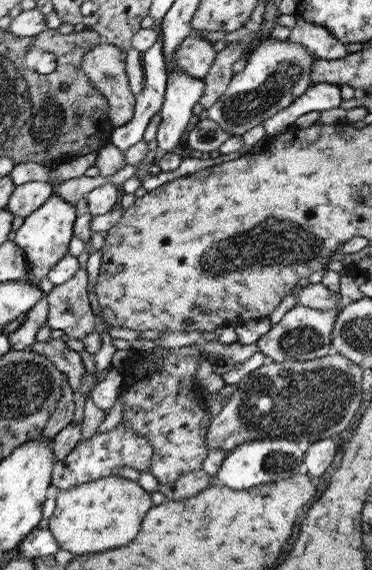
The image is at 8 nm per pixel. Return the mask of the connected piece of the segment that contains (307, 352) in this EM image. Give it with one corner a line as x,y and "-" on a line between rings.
337,302
335,307
321,310
311,309
305,306
296,305
274,325
270,333
267,333
261,340
257,341
258,349
263,352
270,361
282,362
289,360
309,361
325,357
331,353
332,334
335,326
335,319
341,313
343,305

